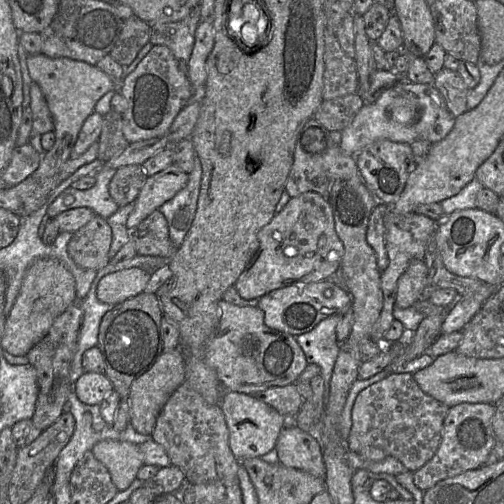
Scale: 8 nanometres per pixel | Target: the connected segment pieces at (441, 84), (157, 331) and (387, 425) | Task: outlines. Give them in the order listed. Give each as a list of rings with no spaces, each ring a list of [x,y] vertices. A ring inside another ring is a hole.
[[[443,68],[434,75],[433,84],[453,116],[457,117],[467,111],[467,96],[471,89],[457,71]]]
[[[143,291],[113,308],[102,317],[97,347],[105,362],[105,375],[120,399],[127,399],[134,380],[146,373],[163,353],[162,307],[156,294]]]
[[[389,373],[357,395],[347,448],[354,452],[366,447],[380,449],[398,459],[410,472],[415,472],[437,451],[449,408],[424,393],[411,373]]]

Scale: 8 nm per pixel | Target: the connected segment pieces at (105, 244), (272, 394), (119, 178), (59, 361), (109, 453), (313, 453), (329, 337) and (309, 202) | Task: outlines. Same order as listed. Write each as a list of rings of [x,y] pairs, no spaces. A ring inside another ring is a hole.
[[[94,216],[85,226],[72,235],[68,244],[68,253],[78,267],[99,271],[110,263],[108,252],[111,243],[112,230],[107,220],[100,216]]]
[[[296,384],[269,387],[253,395],[285,417],[295,417],[303,402]]]
[[[142,165],[121,167],[110,182],[110,196],[119,207],[135,202],[147,178]]]
[[[81,301],[70,305],[53,322],[48,334],[26,355],[28,363],[35,368],[39,386],[33,425],[41,432],[50,427],[63,413],[63,406],[74,384],[70,382],[70,365],[77,350],[78,335],[83,320]]]
[[[102,440],[94,445],[92,452],[107,468],[113,484],[119,491],[130,487],[144,465],[139,446],[132,442]]]
[[[287,425],[281,430],[275,449],[283,466],[325,478],[326,468],[322,447],[314,433],[303,431],[296,425]]]
[[[336,313],[321,320],[312,330],[295,336],[301,346],[308,363],[320,367],[324,381],[325,405],[329,394],[330,380],[340,343],[336,339],[336,326],[340,321],[341,313]]]
[[[309,191],[291,197],[285,207],[258,232],[259,248],[239,276],[233,287],[246,300],[259,299],[263,295],[285,286],[308,284],[329,280],[340,267],[344,245],[335,230],[333,210],[323,196]]]

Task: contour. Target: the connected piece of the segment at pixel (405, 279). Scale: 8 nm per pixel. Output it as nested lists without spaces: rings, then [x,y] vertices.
[[[413,259],[398,281],[395,306],[408,308],[421,298],[428,278],[428,267],[424,260]]]

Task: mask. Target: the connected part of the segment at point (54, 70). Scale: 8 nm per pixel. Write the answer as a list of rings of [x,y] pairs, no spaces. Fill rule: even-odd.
[[[39,53],[28,55],[27,67],[32,81],[41,88],[54,122],[55,144],[42,156],[38,169],[31,176],[38,183],[41,183],[55,177],[63,164],[71,158],[72,149],[77,141],[83,123],[93,112],[95,112],[95,106],[98,100],[107,92],[116,90],[116,88],[106,73],[100,70],[96,65],[90,65],[83,61],[66,57],[50,58]]]

